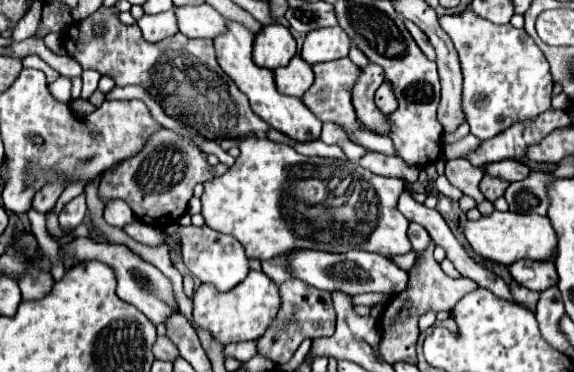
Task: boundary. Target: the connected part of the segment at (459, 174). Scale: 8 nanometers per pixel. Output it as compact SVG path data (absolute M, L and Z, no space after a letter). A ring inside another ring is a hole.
M465 158L447 160L445 174L447 174L447 178L449 178L449 182L453 186L457 186L463 194L469 194L471 198L475 198L477 204L481 200L485 200L485 196L479 190L479 182L483 178L483 170L481 168L473 168Z

